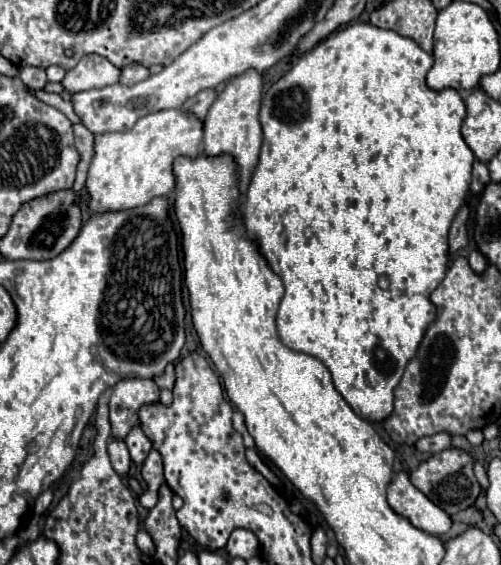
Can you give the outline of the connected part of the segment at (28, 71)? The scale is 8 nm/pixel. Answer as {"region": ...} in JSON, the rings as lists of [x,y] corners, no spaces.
{"region":[[[22,68],[18,78],[22,78],[22,82],[28,86],[28,88],[34,88],[34,90],[42,90],[44,88],[44,70],[42,68]]]}

